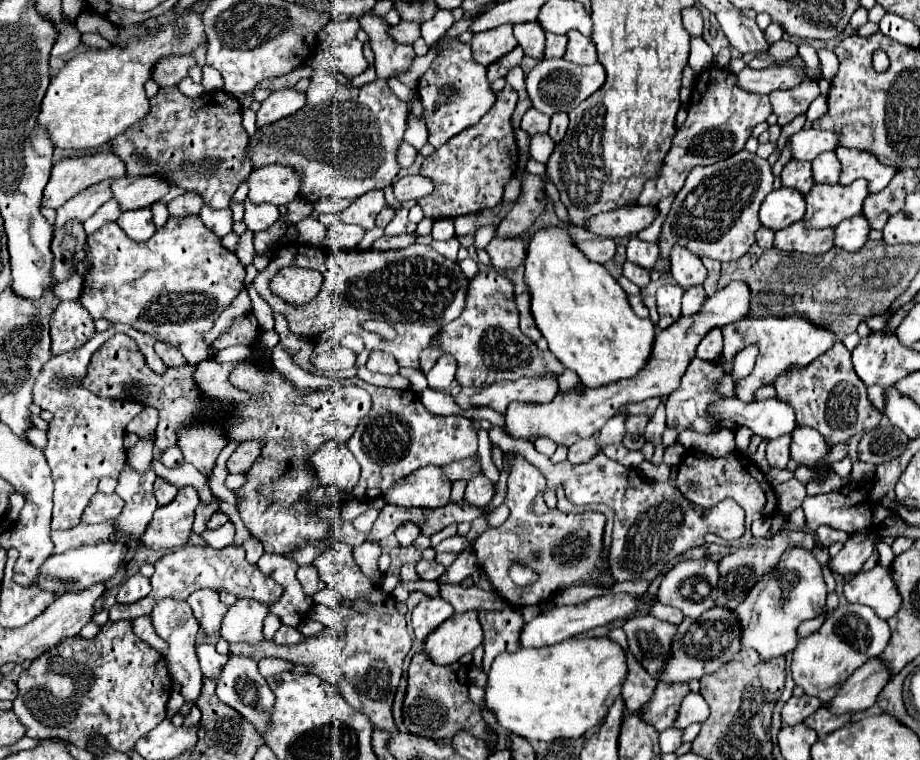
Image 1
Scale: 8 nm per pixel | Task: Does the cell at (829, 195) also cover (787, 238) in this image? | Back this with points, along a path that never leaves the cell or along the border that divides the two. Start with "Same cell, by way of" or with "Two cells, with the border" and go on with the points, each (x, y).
Two cells, with the border (803, 222), (806, 223), (806, 227), (809, 228), (821, 229), (834, 227)

